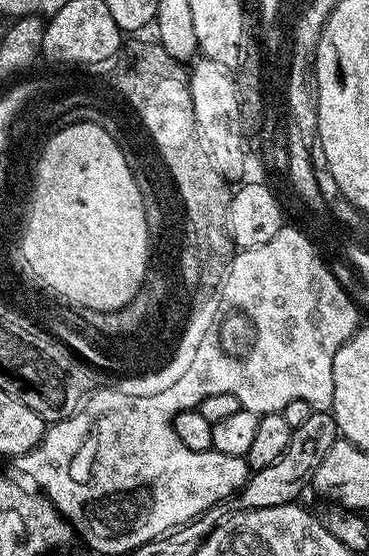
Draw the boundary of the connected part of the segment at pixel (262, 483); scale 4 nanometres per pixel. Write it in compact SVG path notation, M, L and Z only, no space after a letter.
M312 412L298 428L292 430L290 444L286 446L286 451L282 451L280 458L270 467L253 472L249 476L248 482L238 494L239 508L241 510L261 509L293 504L299 498L296 496L304 488L307 490L311 486L314 471L318 471L322 458L330 452L330 447L334 447L339 437L340 429L336 426L336 420L331 412Z

